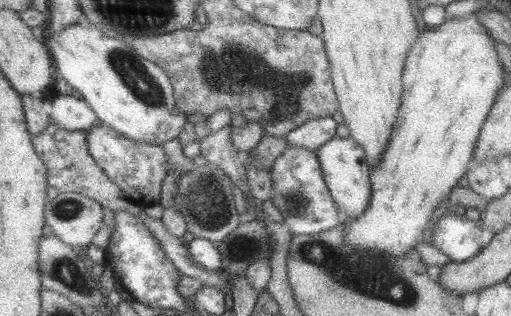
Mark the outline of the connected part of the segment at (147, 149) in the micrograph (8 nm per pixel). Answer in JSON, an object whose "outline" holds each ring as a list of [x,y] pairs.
{"outline":[[[100,124],[86,131],[86,143],[98,166],[104,169],[104,172],[134,203],[142,207],[158,203],[160,185],[169,163],[161,144],[132,140],[128,135],[106,124]]]}

